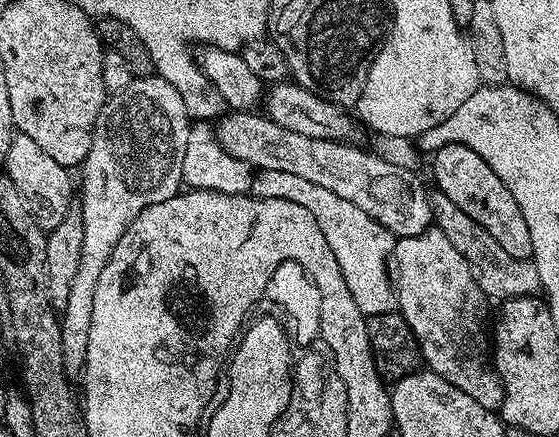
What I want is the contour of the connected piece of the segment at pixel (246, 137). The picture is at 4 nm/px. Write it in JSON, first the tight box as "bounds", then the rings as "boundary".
{"bounds":[215,110,433,239],"boundary":[[[230,110],[216,120],[215,130],[219,145],[223,145],[231,157],[239,157],[239,161],[257,171],[279,169],[281,173],[295,173],[295,177],[311,181],[311,185],[323,185],[323,189],[351,201],[351,205],[359,205],[367,217],[379,221],[379,225],[397,239],[430,230],[433,223],[430,192],[425,191],[418,172],[412,167],[395,165],[380,153],[372,155],[361,147],[352,147],[354,144],[349,141],[291,133],[291,129],[283,129],[283,125],[256,110]]]}

